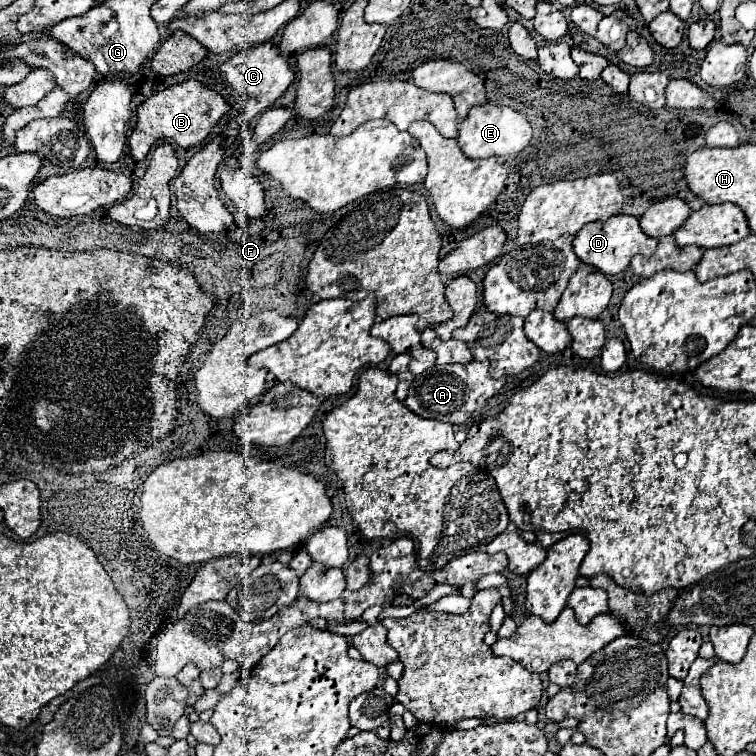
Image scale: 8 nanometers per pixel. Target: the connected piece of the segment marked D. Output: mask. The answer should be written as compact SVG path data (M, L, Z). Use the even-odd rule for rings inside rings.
M612 215L608 221L586 223L574 237L574 253L582 263L594 265L606 275L616 275L630 265L634 255L652 255L658 247L658 239L648 237L638 223L638 217L632 215Z

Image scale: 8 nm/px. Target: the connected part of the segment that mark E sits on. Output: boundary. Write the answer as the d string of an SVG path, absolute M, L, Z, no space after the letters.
M478 105L472 107L468 117L458 123L458 145L470 159L486 159L492 155L516 155L520 153L532 139L532 127L528 119L514 111L512 107L502 105Z

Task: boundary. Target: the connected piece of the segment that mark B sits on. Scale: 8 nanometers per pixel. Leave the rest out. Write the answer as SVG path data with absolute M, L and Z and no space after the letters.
M184 81L172 87L166 87L164 91L148 97L144 103L138 105L136 115L136 127L130 135L130 155L134 161L146 159L148 151L158 143L176 143L184 149L194 147L202 143L212 127L218 123L218 119L230 109L230 105L218 95L216 91L204 87L200 81Z

